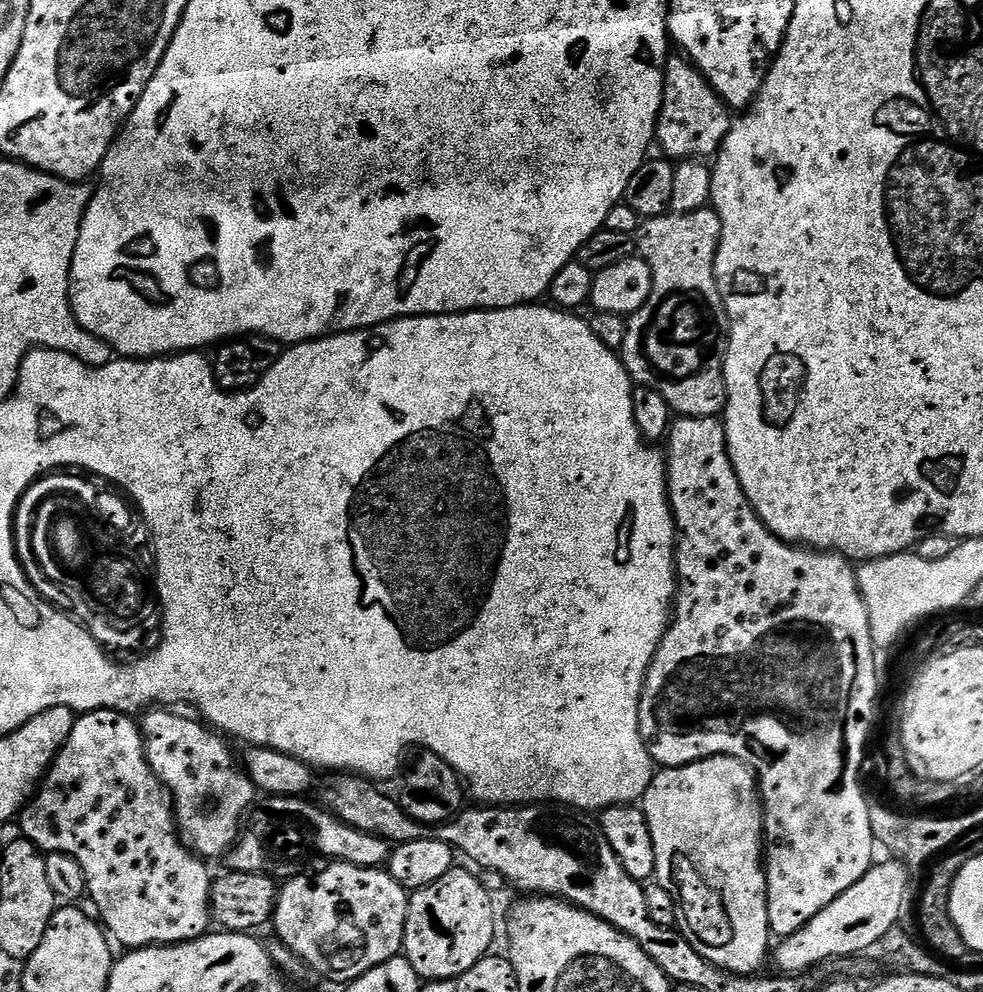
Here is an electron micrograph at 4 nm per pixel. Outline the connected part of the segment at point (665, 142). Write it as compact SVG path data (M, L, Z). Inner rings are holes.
M683 54L669 55L664 65L664 93L654 137L658 148L660 144L664 151L661 153L673 162L700 162L715 157L733 123L734 116L728 105L695 64Z

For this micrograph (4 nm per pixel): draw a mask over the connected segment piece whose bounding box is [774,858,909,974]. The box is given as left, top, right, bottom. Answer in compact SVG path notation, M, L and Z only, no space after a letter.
M888 858L885 864L880 862L873 863L872 868L858 882L854 882L854 886L850 886L850 890L846 890L838 898L834 898L834 902L830 902L830 906L826 906L826 910L822 910L810 922L806 922L806 926L802 926L802 930L798 930L792 936L785 936L779 941L780 944L775 945L774 960L776 956L776 964L781 973L784 974L804 974L809 970L823 965L823 960L828 960L831 956L856 956L867 953L870 946L874 946L882 938L882 934L886 934L886 930L897 927L901 923L900 911L904 908L904 899L908 896L908 872L909 869L905 865L897 862L895 859Z

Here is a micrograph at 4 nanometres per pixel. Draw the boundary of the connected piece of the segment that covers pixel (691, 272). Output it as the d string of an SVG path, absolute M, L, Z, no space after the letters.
M709 206L690 214L672 212L644 220L634 233L638 254L650 266L652 293L637 312L627 317L626 342L619 355L633 385L653 388L666 398L677 417L719 417L728 395L724 381L724 355L728 353L728 315L716 281L716 255L720 245L722 222L716 209Z

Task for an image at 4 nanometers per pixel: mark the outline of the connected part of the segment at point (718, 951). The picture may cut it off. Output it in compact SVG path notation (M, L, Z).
M711 756L705 760L699 760L693 764L687 764L681 768L660 768L653 775L650 786L646 790L642 807L648 825L650 826L650 838L654 842L654 858L656 859L655 883L661 884L666 891L676 900L679 912L678 931L681 936L685 936L714 966L718 966L727 972L733 972L739 976L754 976L761 971L764 959L769 959L770 929L768 926L768 874L766 871L766 845L764 843L764 810L760 799L760 790L756 783L756 776L741 760L735 760L729 756Z

